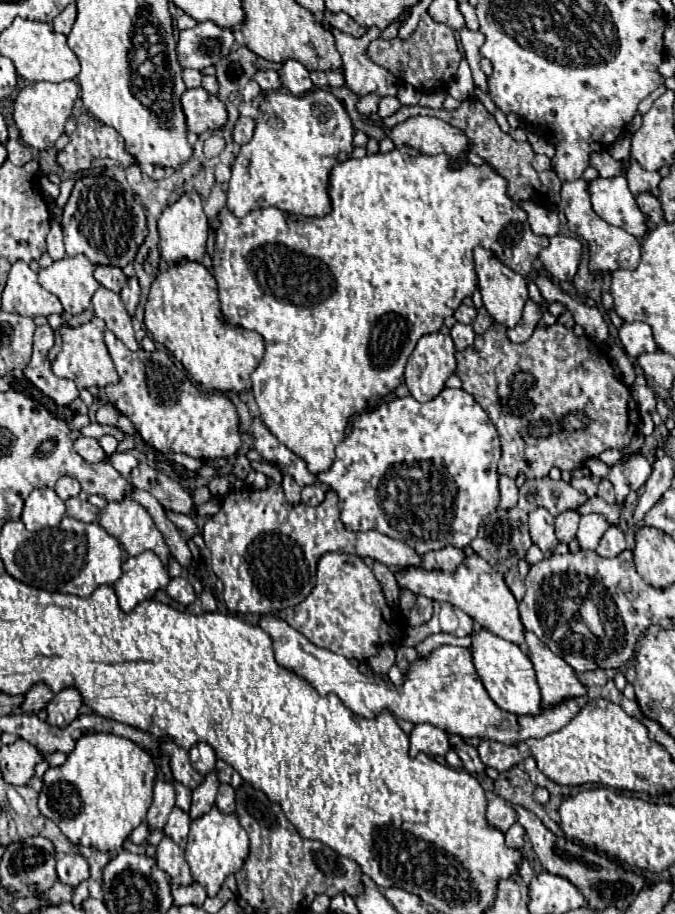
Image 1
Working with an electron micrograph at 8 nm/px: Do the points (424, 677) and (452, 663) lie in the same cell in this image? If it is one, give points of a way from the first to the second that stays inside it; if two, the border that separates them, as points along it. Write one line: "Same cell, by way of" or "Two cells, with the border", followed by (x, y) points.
Same cell, by way of (434, 661)

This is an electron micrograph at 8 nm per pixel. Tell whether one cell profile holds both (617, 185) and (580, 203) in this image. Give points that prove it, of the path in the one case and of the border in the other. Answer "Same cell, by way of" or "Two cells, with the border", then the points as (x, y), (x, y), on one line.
Two cells, with the border (588, 182), (587, 195), (590, 195), (594, 212), (600, 218), (606, 220), (608, 224), (623, 228), (628, 234), (633, 234), (640, 240)

